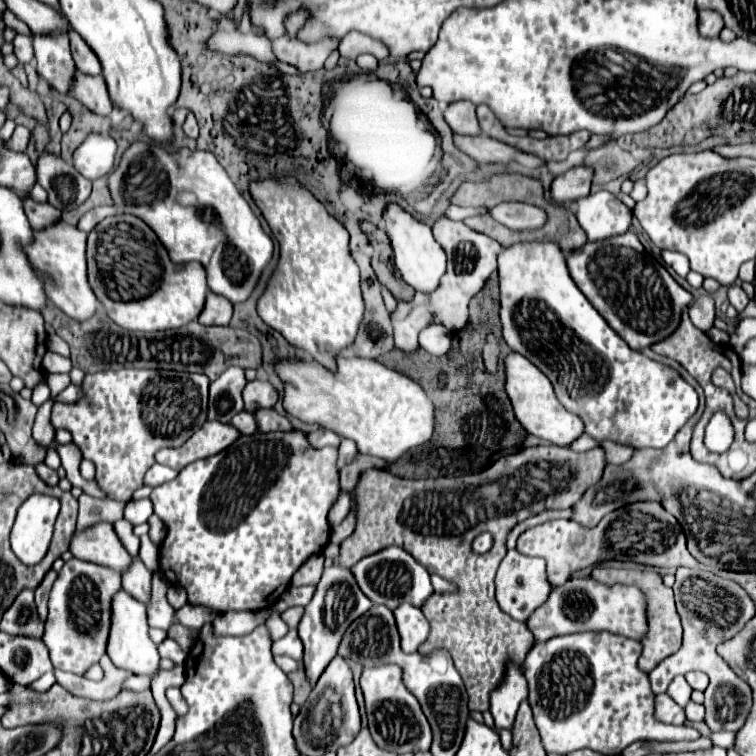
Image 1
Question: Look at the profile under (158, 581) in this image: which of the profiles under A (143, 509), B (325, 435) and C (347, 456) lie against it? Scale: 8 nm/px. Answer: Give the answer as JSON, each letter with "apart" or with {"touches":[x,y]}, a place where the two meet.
{"A":"apart","B":"apart","C":"apart"}

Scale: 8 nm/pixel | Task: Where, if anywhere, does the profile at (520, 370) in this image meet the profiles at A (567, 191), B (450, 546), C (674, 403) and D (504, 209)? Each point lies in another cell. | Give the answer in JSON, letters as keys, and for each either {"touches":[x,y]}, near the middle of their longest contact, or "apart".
{"A":"apart","B":{"touches":[558,445]},"C":{"touches":[553,388]},"D":"apart"}

